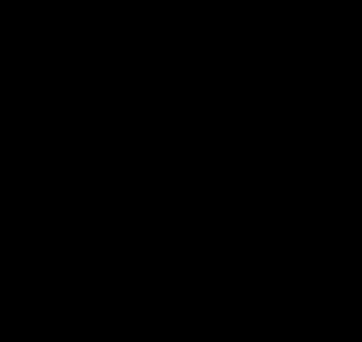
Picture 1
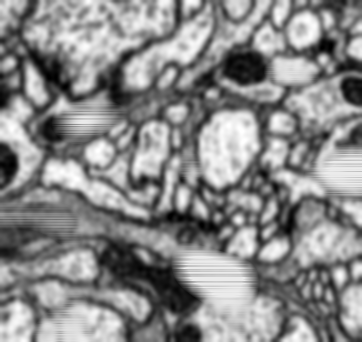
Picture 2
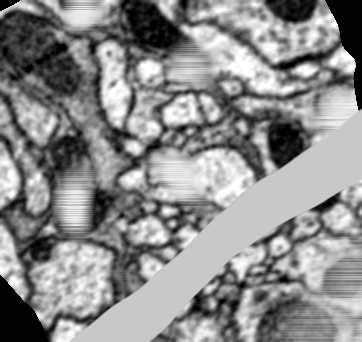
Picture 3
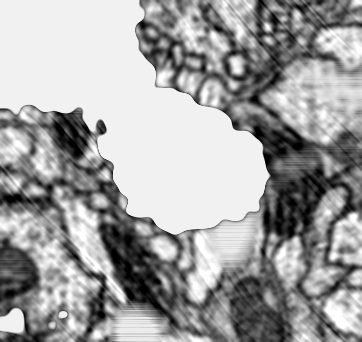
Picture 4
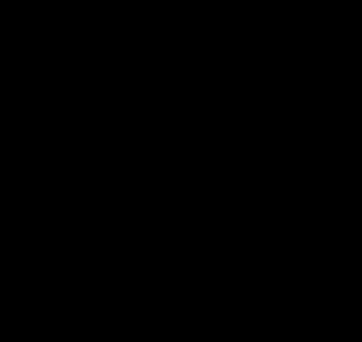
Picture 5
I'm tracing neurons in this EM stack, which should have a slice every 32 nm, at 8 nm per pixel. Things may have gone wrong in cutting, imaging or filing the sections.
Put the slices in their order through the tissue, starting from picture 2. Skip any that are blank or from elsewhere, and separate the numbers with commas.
2, 3, 4

